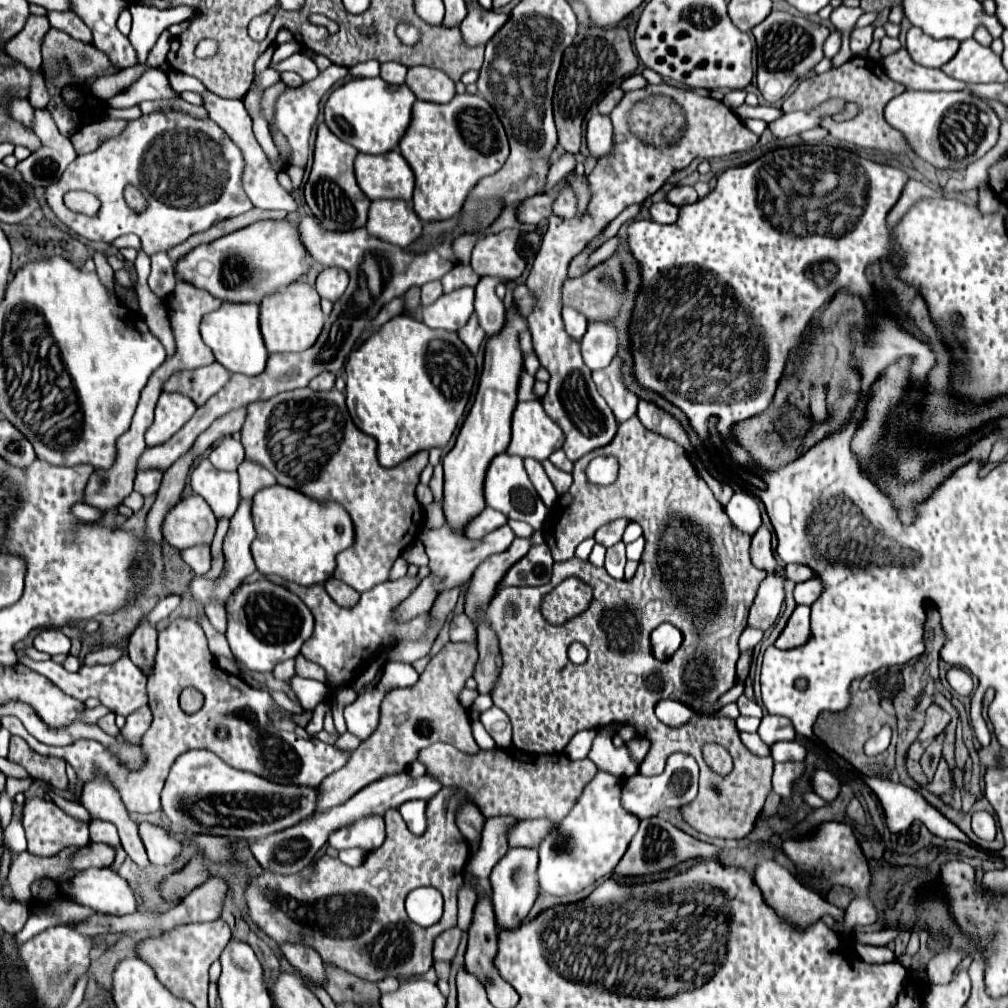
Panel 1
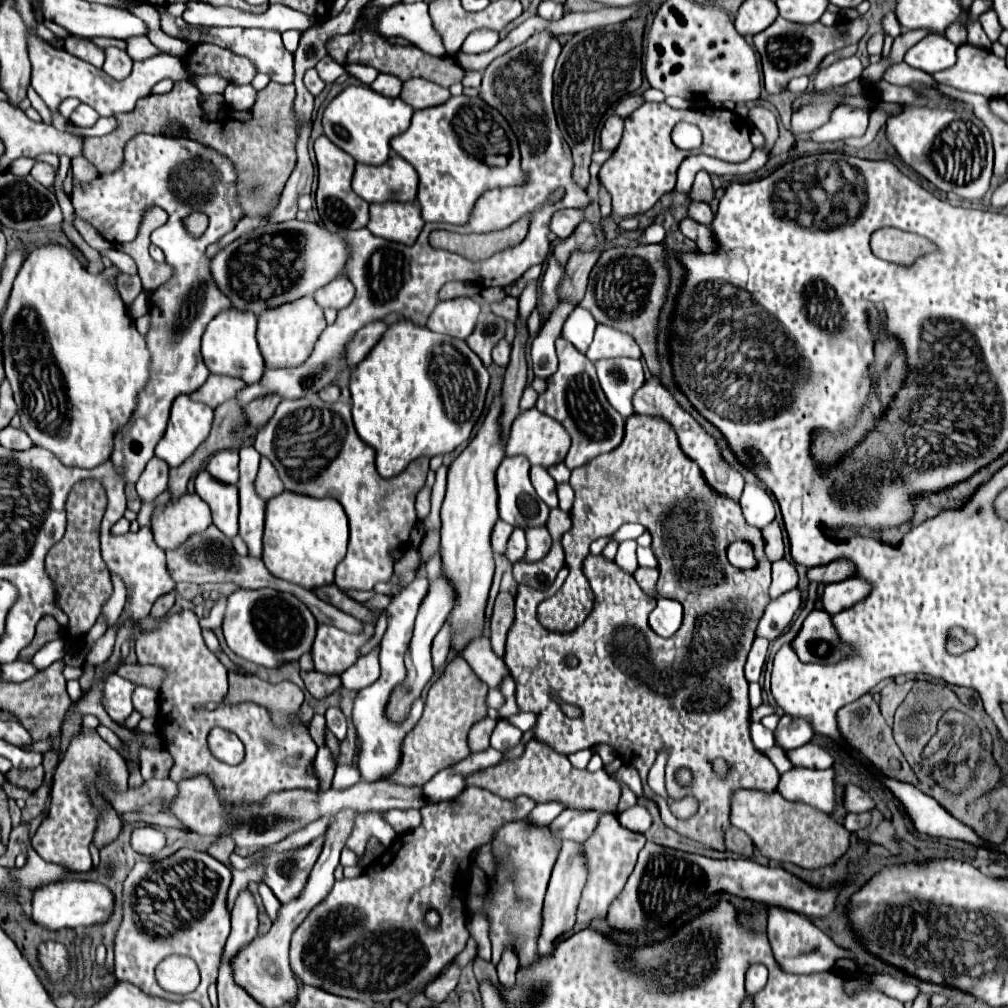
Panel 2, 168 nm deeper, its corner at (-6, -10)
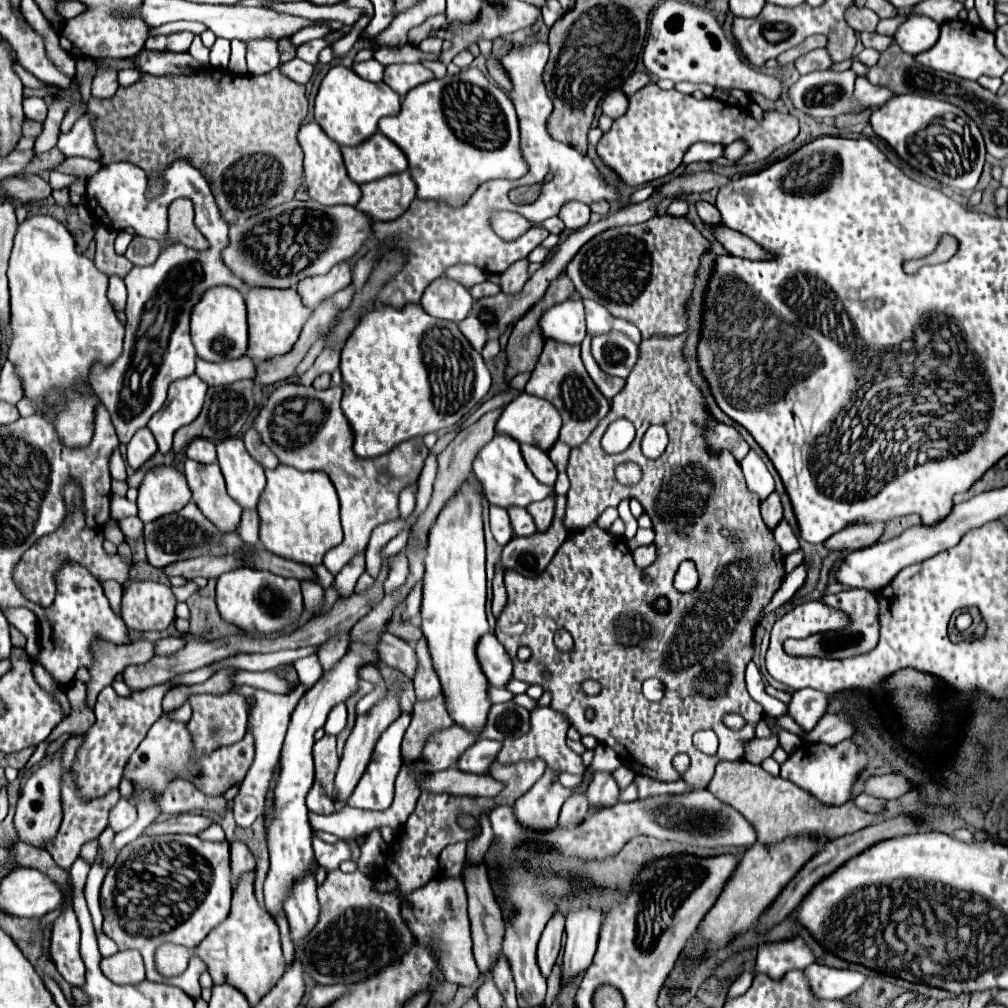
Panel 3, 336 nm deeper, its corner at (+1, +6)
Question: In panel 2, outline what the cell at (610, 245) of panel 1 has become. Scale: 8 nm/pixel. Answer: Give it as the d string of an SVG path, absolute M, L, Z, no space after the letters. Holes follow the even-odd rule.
M653 222L651 226L645 228L645 234L641 234L641 238L639 238L635 244L639 244L639 246L645 246L645 244L659 244L663 238L665 238L663 226L659 226L659 224Z

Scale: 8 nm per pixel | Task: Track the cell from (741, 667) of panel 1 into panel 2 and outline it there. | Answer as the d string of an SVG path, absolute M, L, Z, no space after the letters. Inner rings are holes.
M755 638L753 648L749 652L749 658L747 658L747 664L745 664L745 678L749 682L757 682L759 680L761 668L763 668L765 658L767 658L767 648L769 648L769 642L767 640Z

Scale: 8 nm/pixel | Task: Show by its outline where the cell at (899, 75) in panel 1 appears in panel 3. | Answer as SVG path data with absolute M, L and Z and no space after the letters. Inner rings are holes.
M864 48L856 58L858 58L864 66L874 66L874 64L878 62L878 58L880 58L880 52L876 52L876 50L872 50L872 48Z

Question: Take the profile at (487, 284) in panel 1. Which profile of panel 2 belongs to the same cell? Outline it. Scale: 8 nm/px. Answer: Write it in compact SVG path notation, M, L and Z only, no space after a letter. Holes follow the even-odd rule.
M503 338L499 340L499 344L493 348L493 362L499 366L507 366L509 364L509 354L511 354L511 344Z

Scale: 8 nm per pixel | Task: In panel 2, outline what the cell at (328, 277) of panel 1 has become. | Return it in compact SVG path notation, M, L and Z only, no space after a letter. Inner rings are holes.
M339 276L315 292L315 300L321 308L335 308L335 310L341 310L347 304L351 304L353 296L355 288L347 280L347 276Z

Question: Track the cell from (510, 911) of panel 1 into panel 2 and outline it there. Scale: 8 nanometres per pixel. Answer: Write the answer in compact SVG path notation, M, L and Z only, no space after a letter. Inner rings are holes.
M507 946L507 948L503 950L503 956L501 956L499 964L497 964L499 982L501 982L503 988L507 988L507 990L509 990L509 988L515 988L515 972L517 972L517 968L519 968L517 952L515 952L511 946Z

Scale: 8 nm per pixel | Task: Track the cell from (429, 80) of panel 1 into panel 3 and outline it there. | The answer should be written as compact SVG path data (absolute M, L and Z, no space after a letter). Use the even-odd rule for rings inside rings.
M392 64L384 70L384 82L390 84L394 92L406 96L412 88L432 80L434 74L422 64Z

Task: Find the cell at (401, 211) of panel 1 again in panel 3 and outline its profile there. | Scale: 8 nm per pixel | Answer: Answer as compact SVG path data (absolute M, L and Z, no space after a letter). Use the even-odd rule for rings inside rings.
M408 172L384 176L376 182L366 182L360 188L362 198L356 208L374 220L396 220L416 198L416 184Z

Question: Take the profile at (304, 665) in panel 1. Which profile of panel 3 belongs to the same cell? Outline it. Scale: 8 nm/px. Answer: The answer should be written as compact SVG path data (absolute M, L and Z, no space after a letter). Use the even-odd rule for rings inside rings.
M324 736L314 744L314 764L316 764L314 780L324 788L326 796L332 798L332 792L336 792L334 776L340 764L340 758L336 754L336 736Z

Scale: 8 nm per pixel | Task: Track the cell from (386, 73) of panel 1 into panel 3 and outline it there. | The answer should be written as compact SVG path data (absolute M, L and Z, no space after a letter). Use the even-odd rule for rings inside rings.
M374 58L366 60L366 62L354 62L352 70L358 76L362 76L364 80L370 80L370 82L380 82L382 74L384 74L384 66L380 62L376 62Z

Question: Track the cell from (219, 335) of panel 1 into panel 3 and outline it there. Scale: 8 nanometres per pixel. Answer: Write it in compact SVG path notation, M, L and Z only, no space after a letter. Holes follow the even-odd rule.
M216 286L204 292L200 302L192 308L190 336L192 336L192 344L198 356L208 362L222 362L222 358L232 360L232 358L244 356L248 348L248 324L246 324L244 296L230 286Z

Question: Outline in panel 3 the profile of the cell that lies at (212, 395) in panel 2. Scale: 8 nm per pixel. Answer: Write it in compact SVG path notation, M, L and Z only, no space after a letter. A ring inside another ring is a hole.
M242 356L238 360L224 360L218 364L198 358L196 360L196 374L208 386L226 386L236 380L256 378L256 364L248 356Z

